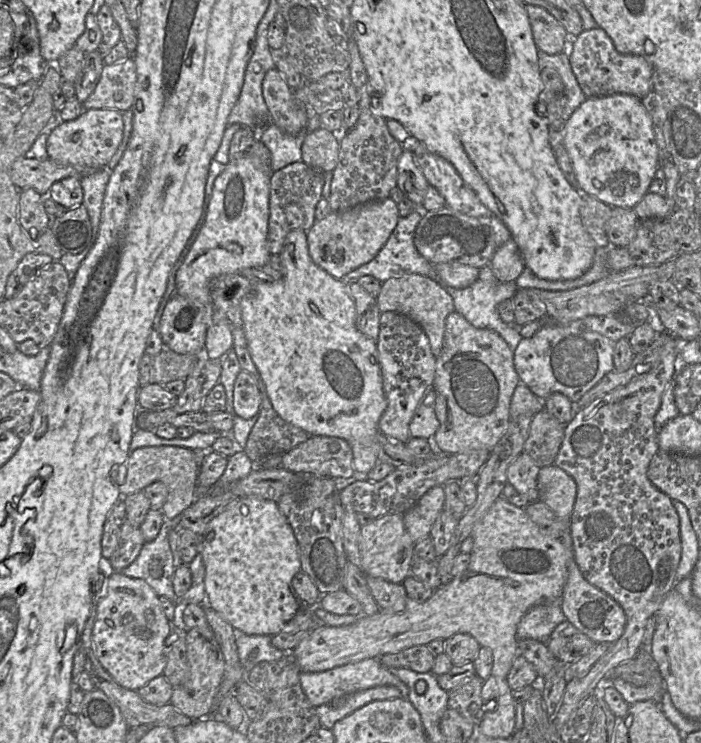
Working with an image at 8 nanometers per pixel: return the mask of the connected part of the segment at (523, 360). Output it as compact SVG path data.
M582 319L567 324L546 323L531 338L522 338L514 350L514 365L520 381L542 401L560 392L575 404L614 369L615 342L580 327L583 327Z

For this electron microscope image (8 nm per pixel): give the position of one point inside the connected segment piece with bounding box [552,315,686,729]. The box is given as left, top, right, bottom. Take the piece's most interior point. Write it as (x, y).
(625, 532)

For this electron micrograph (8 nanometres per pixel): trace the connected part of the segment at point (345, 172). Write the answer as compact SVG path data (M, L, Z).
M353 38L346 48L350 56L349 80L358 93L359 115L355 126L340 140L338 163L333 170L328 198L331 212L342 212L390 196L397 185L398 159L404 146L390 134L386 119L380 116L380 98L371 87L368 75Z

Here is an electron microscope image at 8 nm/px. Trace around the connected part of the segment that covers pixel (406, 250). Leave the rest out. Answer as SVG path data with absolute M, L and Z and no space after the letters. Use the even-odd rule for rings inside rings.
M415 209L408 216L399 217L395 229L375 258L346 274L342 280L351 283L357 281L362 276L370 275L383 283L389 278L402 276L404 274L414 273L426 277L429 277L431 274L436 274L433 265L419 254L414 245L415 230L422 215L423 211Z

